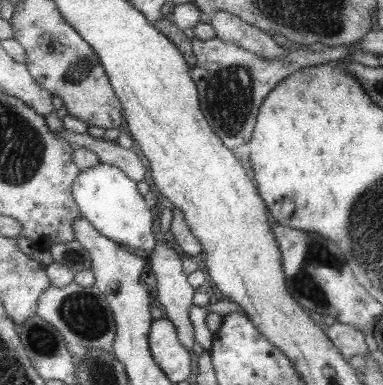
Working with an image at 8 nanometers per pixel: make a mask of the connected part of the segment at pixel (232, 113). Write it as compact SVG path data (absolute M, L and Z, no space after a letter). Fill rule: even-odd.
M217 37L206 41L192 38L191 50L196 58L192 81L196 83L205 121L229 150L249 142L253 136L253 127L262 102L283 80L300 69L318 64L336 63L343 61L349 55L346 46L324 47L324 50L320 51L294 47L286 49L282 57L269 61L269 58L258 57L257 54L250 53L241 46L220 41Z

